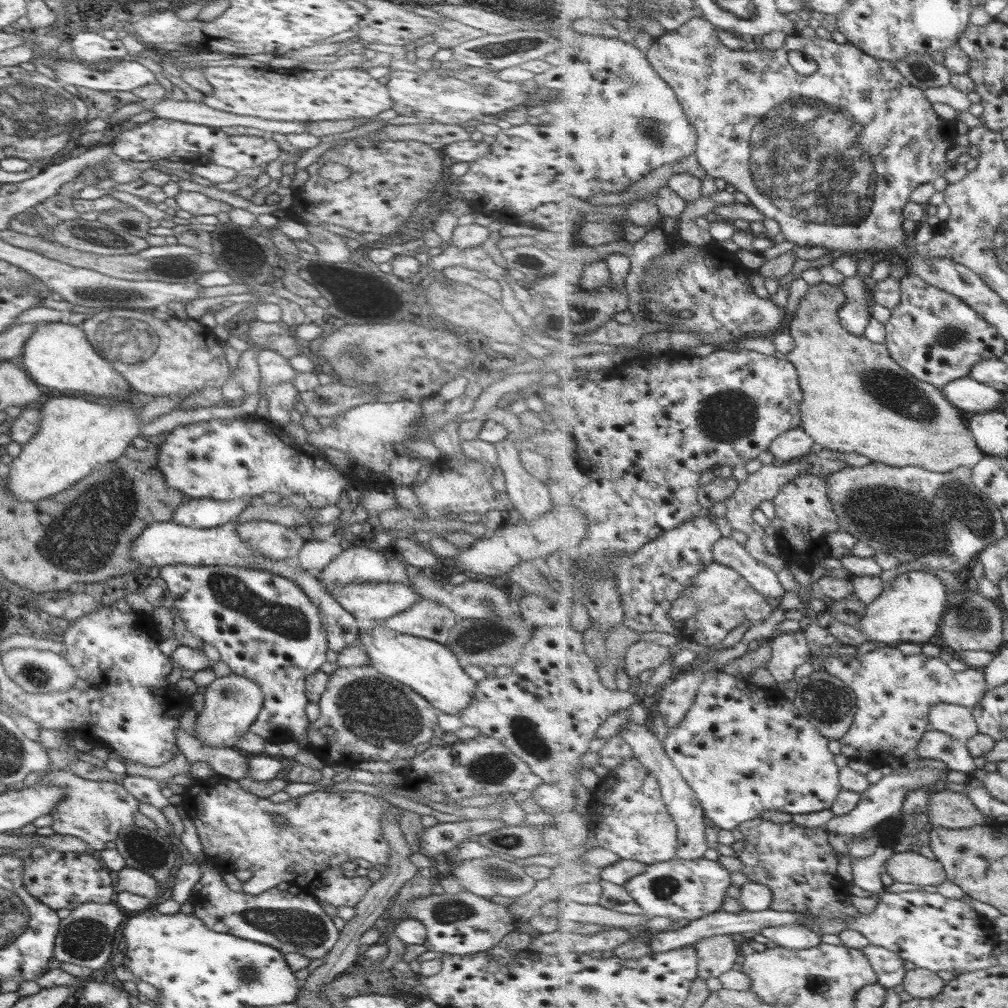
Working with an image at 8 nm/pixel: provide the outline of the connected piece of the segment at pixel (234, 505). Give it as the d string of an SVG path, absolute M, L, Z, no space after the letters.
M187 499L172 514L175 524L208 529L236 518L250 500Z

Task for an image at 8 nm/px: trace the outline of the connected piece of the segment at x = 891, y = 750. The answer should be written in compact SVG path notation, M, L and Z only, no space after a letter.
M883 644L872 652L867 652L858 657L852 656L829 656L824 660L823 670L846 682L858 696L858 711L845 737L838 739L841 744L841 753L848 758L862 759L877 757L883 764L895 770L902 768L916 768L916 763L922 760L919 756L918 746L922 742L923 734L927 728L931 728L930 712L939 703L958 704L971 708L977 706L986 695L987 683L985 673L973 668L962 672L954 672L941 658L929 658L925 654L907 656L899 648Z

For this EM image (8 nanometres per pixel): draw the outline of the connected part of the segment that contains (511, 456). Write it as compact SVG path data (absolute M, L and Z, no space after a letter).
M513 436L496 442L496 464L504 476L506 494L514 509L521 515L520 522L526 523L541 516L552 507L546 484L527 473L515 449Z

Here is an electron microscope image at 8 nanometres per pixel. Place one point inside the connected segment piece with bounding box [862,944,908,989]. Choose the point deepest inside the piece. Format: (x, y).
(890, 966)

